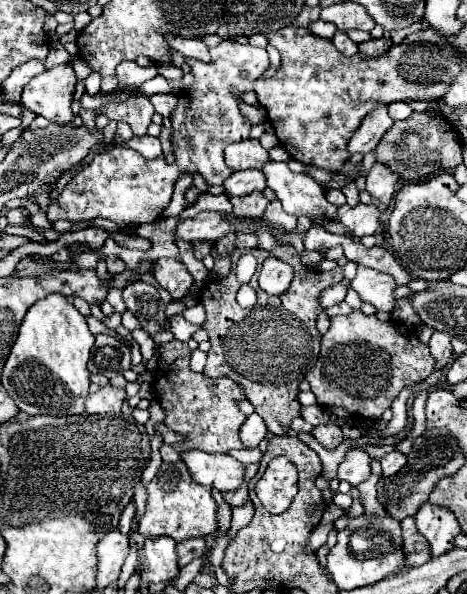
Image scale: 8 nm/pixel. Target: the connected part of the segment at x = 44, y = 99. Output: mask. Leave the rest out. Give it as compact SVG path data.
M60 64L52 70L46 70L30 80L22 92L22 104L58 124L70 124L72 114L72 96L74 96L76 76L72 66Z

